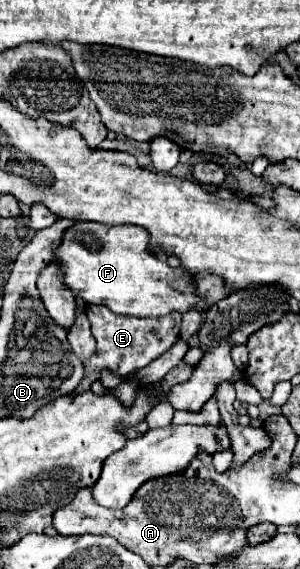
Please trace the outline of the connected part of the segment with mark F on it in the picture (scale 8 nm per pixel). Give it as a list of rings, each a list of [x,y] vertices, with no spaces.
[[[76,221],[68,233],[64,233],[64,241],[60,241],[54,251],[54,263],[60,267],[64,277],[64,285],[84,303],[104,303],[114,313],[136,315],[136,317],[158,317],[168,315],[170,311],[188,311],[196,307],[200,311],[208,309],[208,305],[196,297],[194,285],[190,283],[192,273],[186,269],[172,269],[170,265],[158,261],[152,253],[148,253],[148,231],[136,225],[100,225],[96,221]]]

